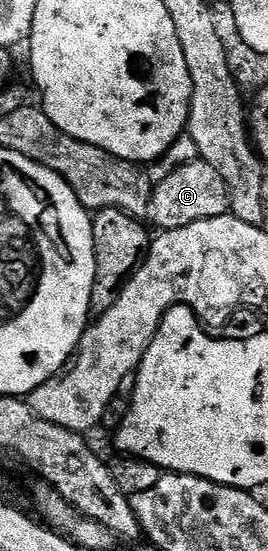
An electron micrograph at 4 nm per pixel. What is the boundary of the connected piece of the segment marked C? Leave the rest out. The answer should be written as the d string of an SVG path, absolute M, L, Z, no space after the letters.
M201 160L190 162L188 165L177 166L171 169L170 174L164 177L153 187L146 209L147 221L162 230L175 230L177 227L186 227L190 223L202 219L218 218L229 213L229 198L227 186L223 178L211 165Z

